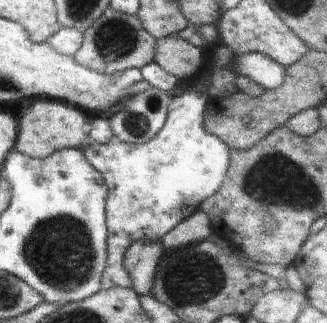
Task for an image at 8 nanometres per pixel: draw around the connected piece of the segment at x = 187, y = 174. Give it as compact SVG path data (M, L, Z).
M191 89L171 98L163 128L145 144L132 145L114 138L107 144L89 141L83 148L85 158L102 174L108 188L108 257L101 289L133 289L131 275L124 265L124 254L130 244L139 239L160 240L220 189L229 168L230 148L206 130L209 99L208 94Z

